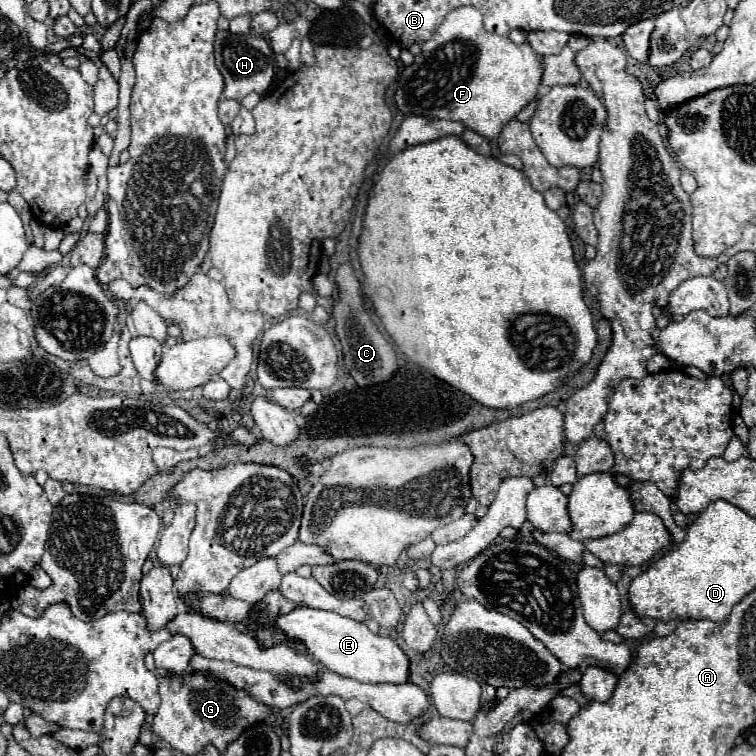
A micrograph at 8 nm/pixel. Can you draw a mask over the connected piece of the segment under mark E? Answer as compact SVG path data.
M296 607L290 613L280 613L276 625L258 625L258 629L278 629L288 639L304 643L306 651L314 655L326 669L350 677L362 683L406 683L408 681L408 657L392 637L370 633L370 629L350 617L342 617L334 611L322 611L312 607Z

